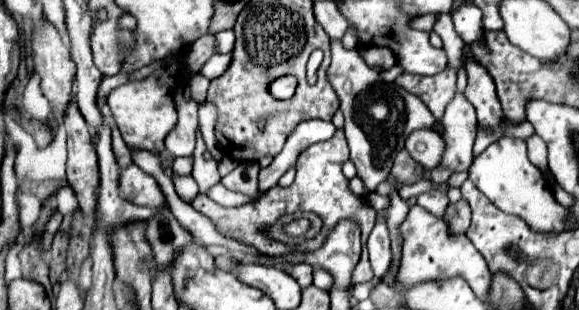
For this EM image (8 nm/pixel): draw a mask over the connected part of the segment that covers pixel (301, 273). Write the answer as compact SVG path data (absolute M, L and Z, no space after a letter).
M283 264L283 268L285 268L285 272L295 276L295 280L301 284L301 288L307 288L313 284L313 278L311 278L313 268L309 264Z

